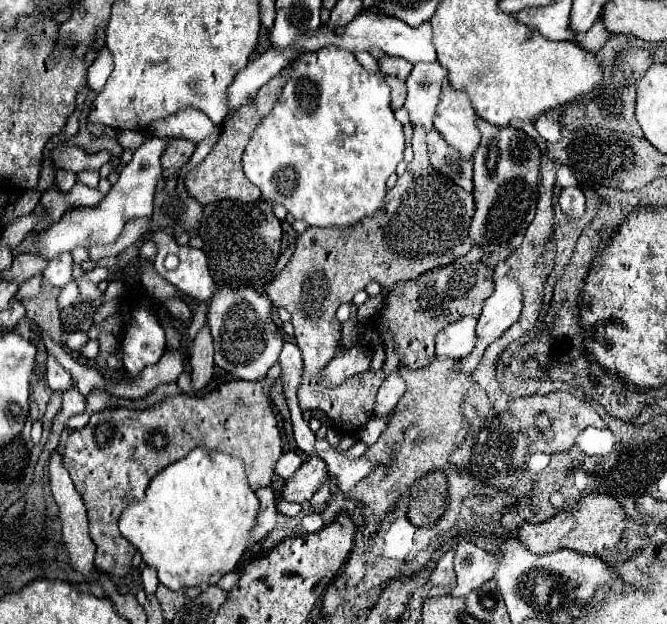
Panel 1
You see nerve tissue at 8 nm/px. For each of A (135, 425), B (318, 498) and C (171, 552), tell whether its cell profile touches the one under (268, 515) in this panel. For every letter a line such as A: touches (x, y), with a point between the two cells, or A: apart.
A: touches (262, 487)
B: apart
C: touches (255, 519)

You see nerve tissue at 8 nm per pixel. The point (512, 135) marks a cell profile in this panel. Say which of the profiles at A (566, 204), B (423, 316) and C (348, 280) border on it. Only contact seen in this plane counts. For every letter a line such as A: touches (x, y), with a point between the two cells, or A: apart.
A: apart
B: touches (486, 254)
C: touches (471, 219)

